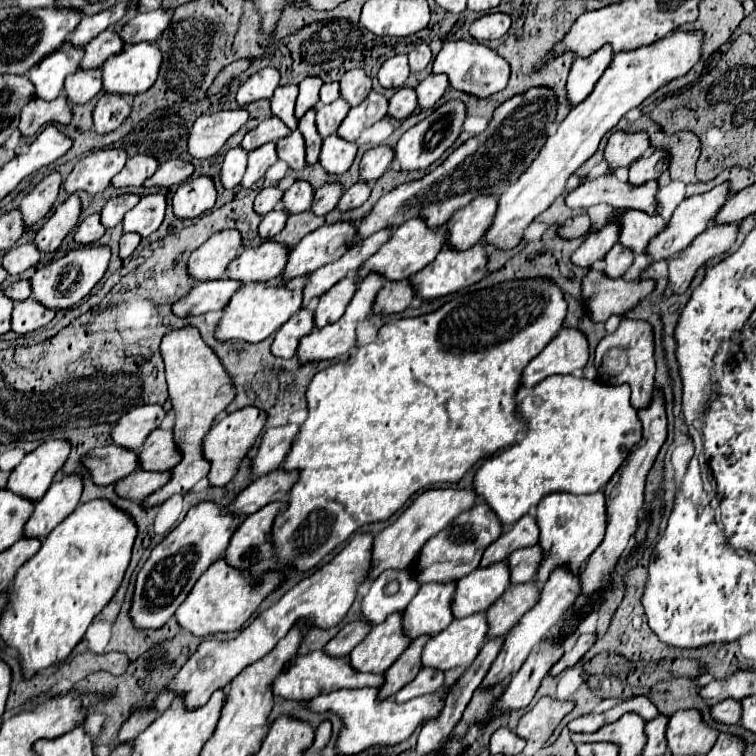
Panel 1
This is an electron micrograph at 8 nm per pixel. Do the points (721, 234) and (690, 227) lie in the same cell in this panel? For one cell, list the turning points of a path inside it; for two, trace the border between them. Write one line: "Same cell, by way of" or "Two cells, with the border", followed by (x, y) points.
Two cells, with the border (668, 260), (680, 254), (686, 247), (689, 247), (694, 242), (694, 239), (698, 238), (698, 235), (701, 235), (710, 225), (715, 223)

